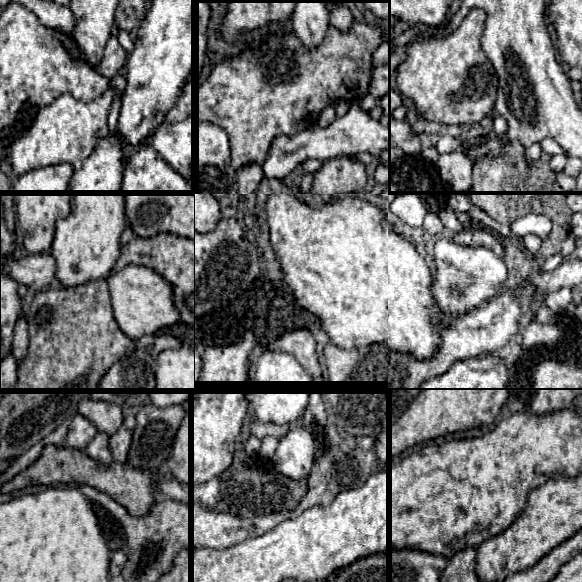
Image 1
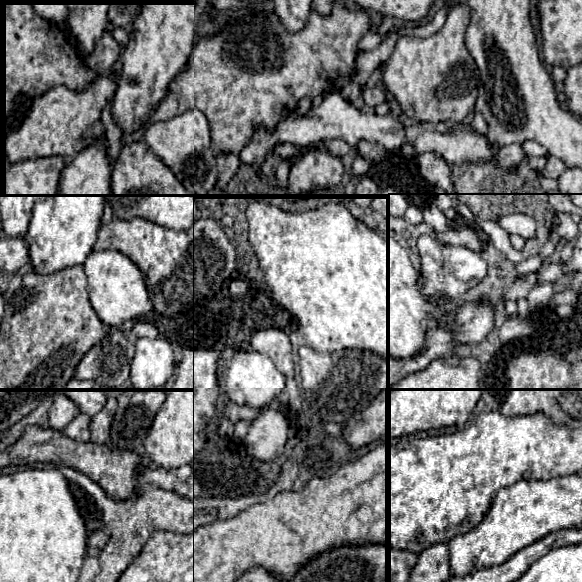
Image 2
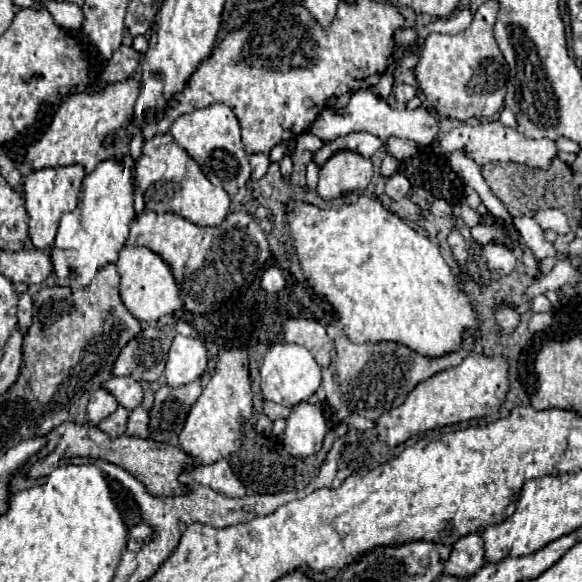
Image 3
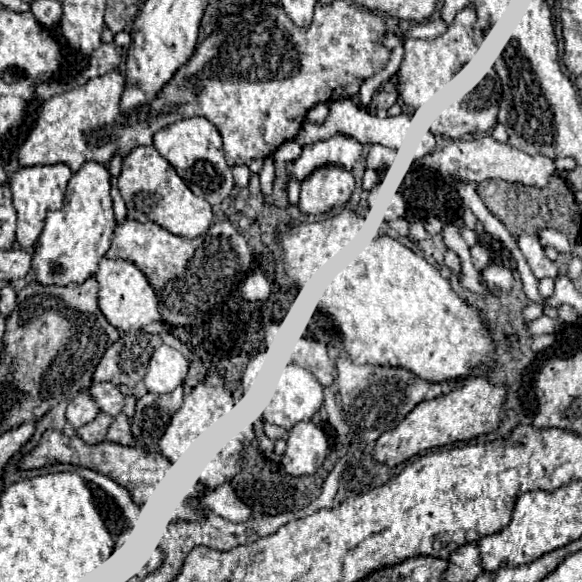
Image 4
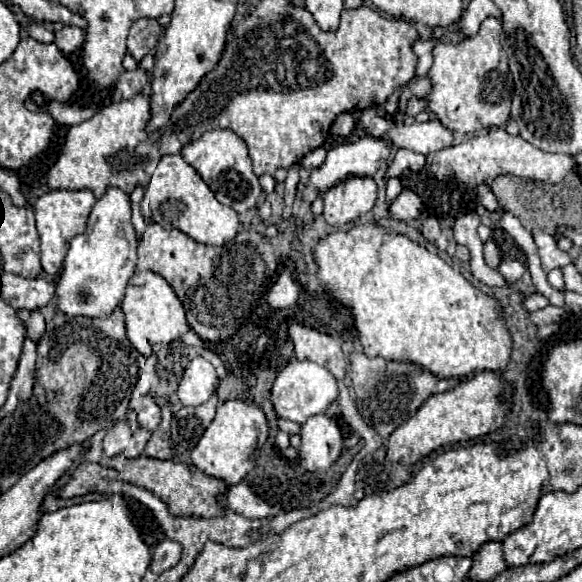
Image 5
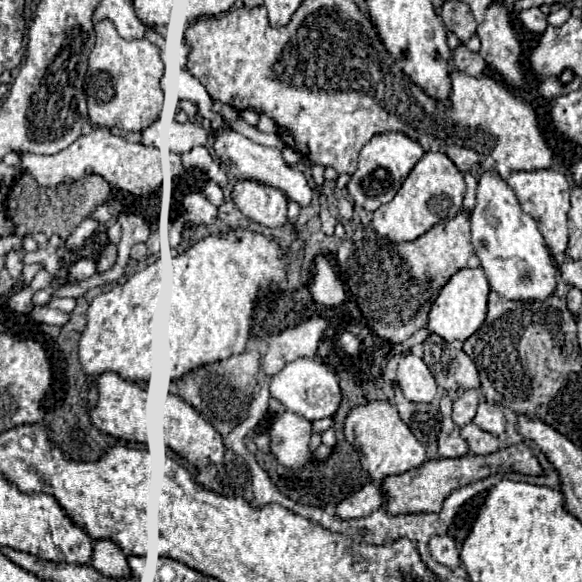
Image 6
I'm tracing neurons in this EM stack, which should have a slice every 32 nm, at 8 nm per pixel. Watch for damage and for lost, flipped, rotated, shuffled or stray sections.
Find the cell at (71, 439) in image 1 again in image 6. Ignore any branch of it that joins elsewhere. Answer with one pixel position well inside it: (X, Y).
(489, 419)

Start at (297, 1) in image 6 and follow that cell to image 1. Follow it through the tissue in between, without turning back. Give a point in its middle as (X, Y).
(311, 17)

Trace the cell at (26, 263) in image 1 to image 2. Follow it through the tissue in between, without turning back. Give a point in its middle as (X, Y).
(11, 256)

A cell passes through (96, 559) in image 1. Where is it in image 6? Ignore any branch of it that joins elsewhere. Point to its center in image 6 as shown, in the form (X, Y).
(537, 570)

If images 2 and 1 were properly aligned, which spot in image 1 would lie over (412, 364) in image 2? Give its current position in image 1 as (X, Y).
(434, 370)

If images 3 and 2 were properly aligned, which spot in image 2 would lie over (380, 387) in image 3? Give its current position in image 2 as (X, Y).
(344, 391)

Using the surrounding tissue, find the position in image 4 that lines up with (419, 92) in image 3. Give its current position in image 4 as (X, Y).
(399, 98)

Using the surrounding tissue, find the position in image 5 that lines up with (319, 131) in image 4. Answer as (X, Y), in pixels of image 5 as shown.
(345, 138)

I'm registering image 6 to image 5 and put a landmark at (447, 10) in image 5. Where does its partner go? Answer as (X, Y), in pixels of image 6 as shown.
(147, 9)

